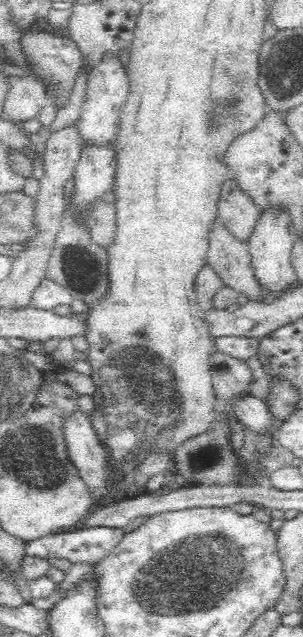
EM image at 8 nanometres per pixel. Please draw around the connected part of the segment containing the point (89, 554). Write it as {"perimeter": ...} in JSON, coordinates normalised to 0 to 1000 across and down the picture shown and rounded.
{"perimeter":[[[297,827],[244,835],[168,838],[92,849],[89,871],[178,881],[215,876],[238,884],[317,885],[360,868],[413,840],[406,829]]]}

